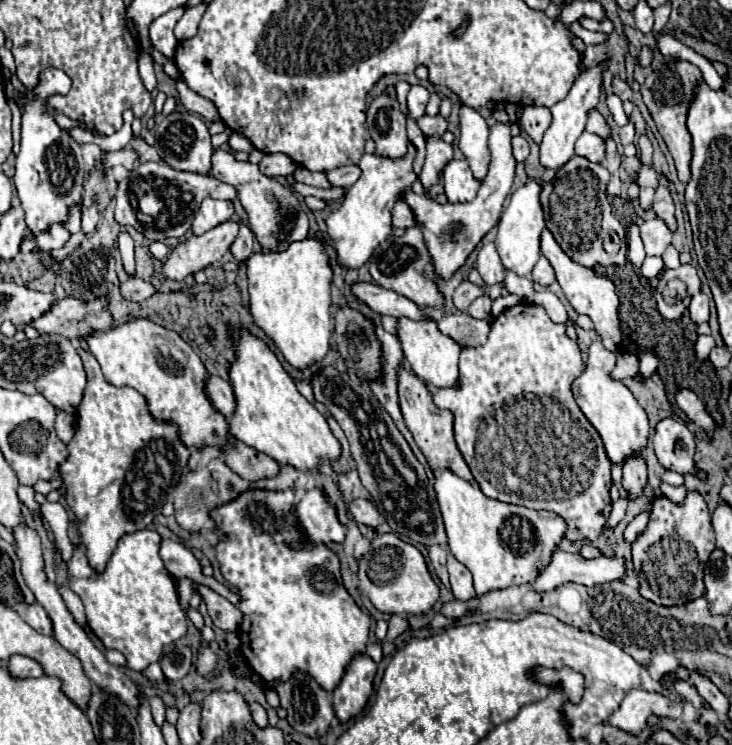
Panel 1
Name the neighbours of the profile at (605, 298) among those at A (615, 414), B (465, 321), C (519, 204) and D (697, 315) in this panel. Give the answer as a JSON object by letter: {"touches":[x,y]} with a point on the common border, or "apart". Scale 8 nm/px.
{"A":{"touches":[606,348]},"B":"apart","C":{"touches":[539,241]},"D":"apart"}

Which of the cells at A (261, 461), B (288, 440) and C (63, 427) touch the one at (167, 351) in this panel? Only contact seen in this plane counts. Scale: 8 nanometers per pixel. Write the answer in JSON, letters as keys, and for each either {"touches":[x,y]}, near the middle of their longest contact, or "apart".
{"A":{"touches":[229,445]},"B":{"touches":[229,428]},"C":"apart"}

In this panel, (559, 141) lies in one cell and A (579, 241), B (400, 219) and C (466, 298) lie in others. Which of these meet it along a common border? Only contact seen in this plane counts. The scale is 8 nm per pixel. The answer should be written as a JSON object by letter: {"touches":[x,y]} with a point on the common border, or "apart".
{"A":{"touches":[566,162]},"B":"apart","C":"apart"}

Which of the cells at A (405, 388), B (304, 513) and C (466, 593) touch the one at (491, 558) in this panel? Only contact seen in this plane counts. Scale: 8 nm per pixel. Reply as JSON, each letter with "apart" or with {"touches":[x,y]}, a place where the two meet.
{"A":{"touches":[456,475]},"B":"apart","C":{"touches":[467,568]}}

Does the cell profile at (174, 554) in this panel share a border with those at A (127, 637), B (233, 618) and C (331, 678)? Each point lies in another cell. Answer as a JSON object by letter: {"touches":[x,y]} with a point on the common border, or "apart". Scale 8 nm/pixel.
{"A":{"touches":[163,562]},"B":{"touches":[217,592]},"C":{"touches":[236,591]}}

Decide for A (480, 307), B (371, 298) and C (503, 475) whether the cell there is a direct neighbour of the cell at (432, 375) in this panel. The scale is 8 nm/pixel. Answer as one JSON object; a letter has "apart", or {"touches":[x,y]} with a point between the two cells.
{"A":"apart","B":{"touches":[413,320]},"C":{"touches":[458,372]}}

